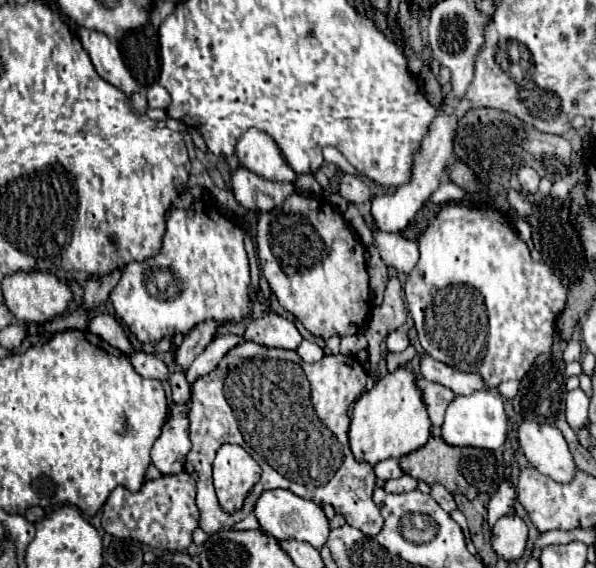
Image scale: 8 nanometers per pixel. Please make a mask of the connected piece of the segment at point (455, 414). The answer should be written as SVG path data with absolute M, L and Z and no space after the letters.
M478 390L470 396L456 396L446 410L440 434L452 446L474 446L486 450L502 448L506 440L506 414L502 396L496 390Z

